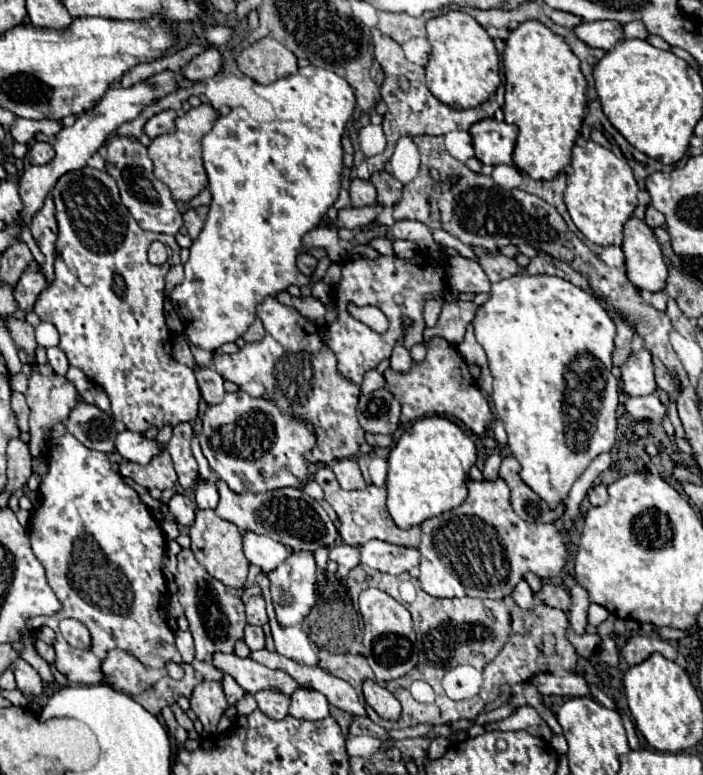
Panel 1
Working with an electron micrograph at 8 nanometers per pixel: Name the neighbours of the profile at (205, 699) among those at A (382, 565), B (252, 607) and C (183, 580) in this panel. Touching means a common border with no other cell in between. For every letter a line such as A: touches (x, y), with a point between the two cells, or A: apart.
A: apart
B: apart
C: touches (212, 680)

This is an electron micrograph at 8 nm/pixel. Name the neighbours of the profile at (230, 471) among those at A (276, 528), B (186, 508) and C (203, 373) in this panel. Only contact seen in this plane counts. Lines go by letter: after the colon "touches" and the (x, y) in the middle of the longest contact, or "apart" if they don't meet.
A: touches (252, 491)
B: apart
C: touches (219, 401)

